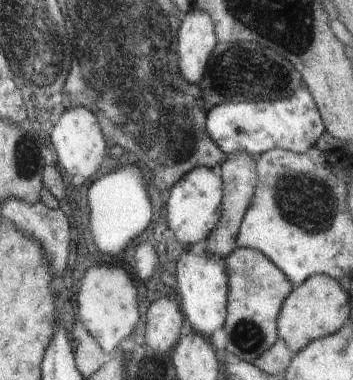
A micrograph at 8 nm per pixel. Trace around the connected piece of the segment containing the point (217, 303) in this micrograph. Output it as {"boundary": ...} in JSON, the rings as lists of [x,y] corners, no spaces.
{"boundary":[[[191,250],[182,253],[176,262],[175,281],[180,294],[181,313],[190,323],[194,333],[210,339],[225,323],[228,295],[228,267],[222,257],[208,255],[208,251],[196,255]]]}

